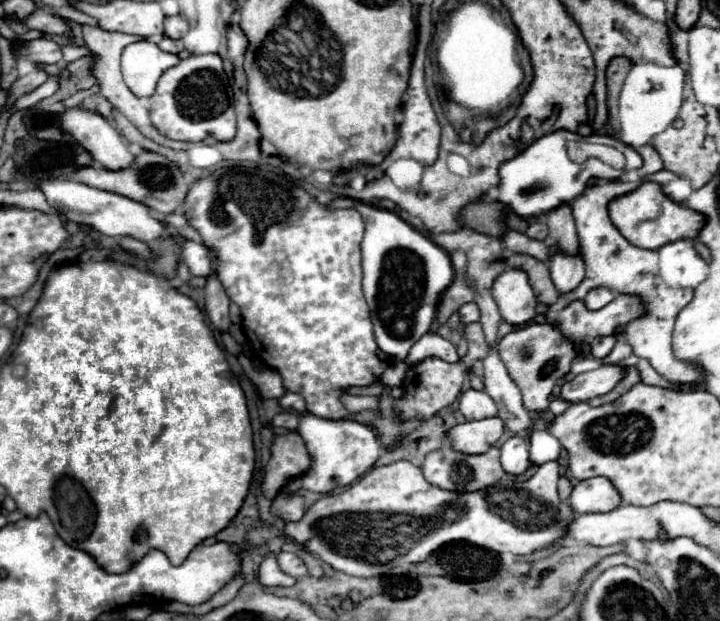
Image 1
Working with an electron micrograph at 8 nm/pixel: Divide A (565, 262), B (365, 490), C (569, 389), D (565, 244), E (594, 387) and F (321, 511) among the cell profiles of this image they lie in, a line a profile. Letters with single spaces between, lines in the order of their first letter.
A
B F
C E
D

